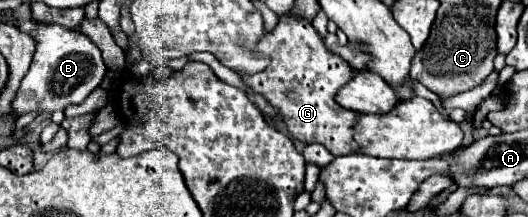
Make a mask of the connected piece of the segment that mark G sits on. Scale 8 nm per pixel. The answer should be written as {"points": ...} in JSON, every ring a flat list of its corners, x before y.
{"points":[[282,16,274,32,266,32,262,42,258,42,254,50,258,50,258,54,262,56,268,56,270,66,260,74,242,76,242,80,248,88,266,96,270,104,280,110,288,134,308,144,320,142,334,156,352,154,352,132,354,122,360,118,360,114,342,110,338,104,334,104,334,94,338,92,338,88,342,88,354,76,350,64,326,50,324,42,310,22,294,20,288,16]]}

